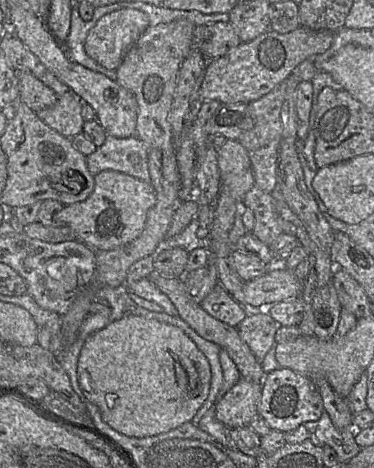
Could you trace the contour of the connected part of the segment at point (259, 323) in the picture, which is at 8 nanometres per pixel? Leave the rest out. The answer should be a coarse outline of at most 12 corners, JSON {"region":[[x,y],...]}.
{"region":[[267,313],[247,314],[237,325],[262,362],[277,344],[280,326]]}

